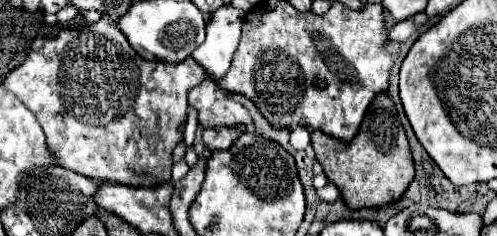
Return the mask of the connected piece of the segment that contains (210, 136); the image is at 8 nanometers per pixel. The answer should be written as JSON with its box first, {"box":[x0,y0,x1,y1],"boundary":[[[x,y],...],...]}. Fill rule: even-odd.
{"box":[203,127,241,149],"boundary":[[[219,127],[219,129],[205,129],[203,131],[203,141],[207,143],[207,147],[213,149],[229,149],[241,135],[241,127],[237,127],[237,131],[229,131],[229,127]]]}

